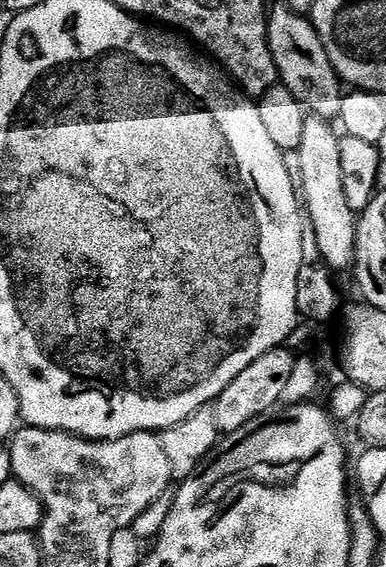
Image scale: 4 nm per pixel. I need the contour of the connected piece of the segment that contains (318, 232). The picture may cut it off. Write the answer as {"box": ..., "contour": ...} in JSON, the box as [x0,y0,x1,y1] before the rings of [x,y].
{"box":[295,116,358,270],"contour":[[[305,116],[302,143],[295,154],[298,185],[302,190],[302,203],[309,209],[318,251],[329,270],[353,268],[356,260],[356,222],[358,214],[350,211],[346,191],[342,187],[342,159],[338,156],[340,137],[333,126],[321,117]]]}

